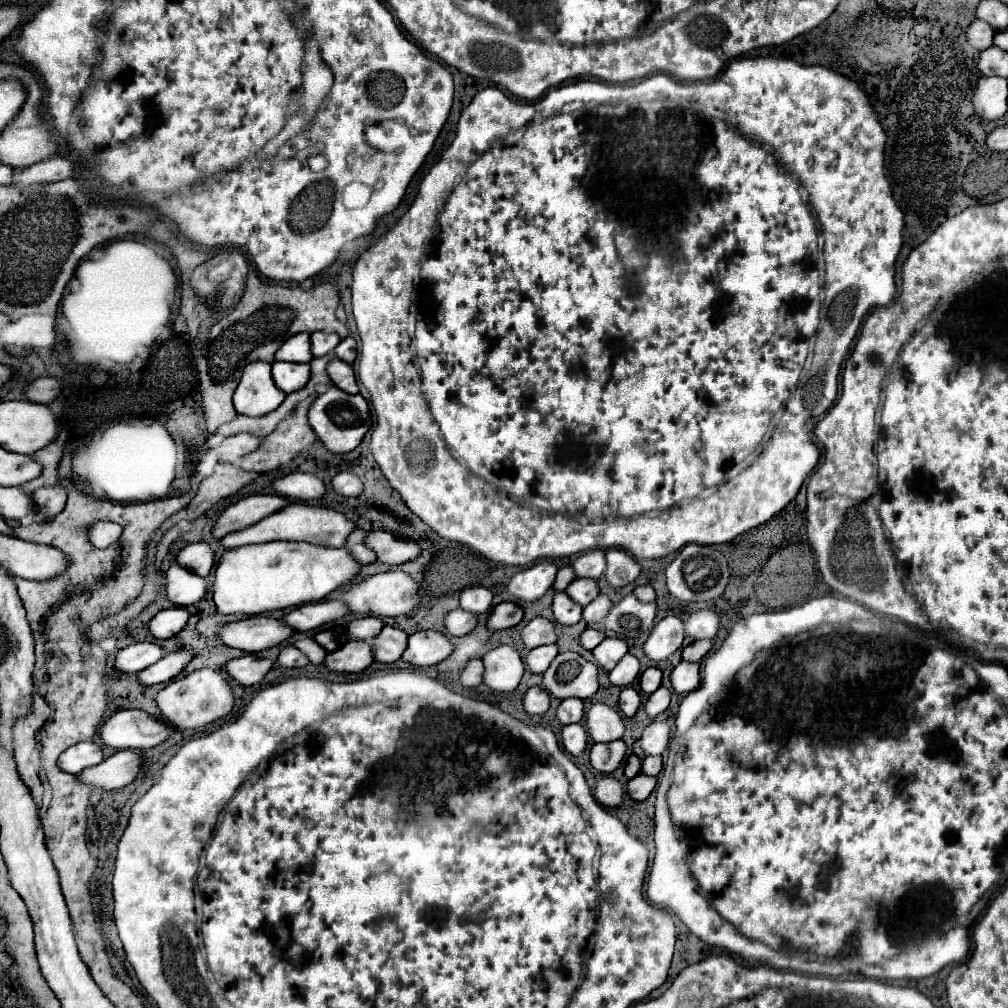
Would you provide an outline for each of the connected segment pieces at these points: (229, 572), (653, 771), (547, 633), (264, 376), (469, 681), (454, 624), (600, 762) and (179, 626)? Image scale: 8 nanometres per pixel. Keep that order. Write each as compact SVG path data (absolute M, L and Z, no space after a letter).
M290 541L238 547L226 551L216 567L214 603L218 607L218 613L240 613L240 615L260 615L276 609L298 607L304 603L316 603L326 599L332 591L356 579L360 571L362 565L352 557L352 553L346 547L334 549Z
M646 757L642 761L642 773L656 777L660 771L662 771L662 757Z
M534 617L522 631L522 641L528 649L540 647L540 645L548 645L548 643L556 643L556 631L554 631L554 623L544 619L544 617Z
M252 361L242 369L240 383L234 391L234 407L240 415L262 417L284 401L286 393L274 385L270 367L268 361Z
M474 659L462 671L460 681L464 687L476 687L482 683L482 677L484 677L484 663L482 663L482 659Z
M454 609L446 615L444 623L446 623L446 633L450 633L452 637L462 637L476 629L478 619L474 613L468 613L464 609Z
M610 741L610 743L594 743L590 749L590 763L594 769L602 773L614 773L622 763L626 753L624 741Z
M170 607L156 613L156 617L148 623L148 629L156 639L168 639L180 633L188 623L188 619L190 619L190 613L186 607Z

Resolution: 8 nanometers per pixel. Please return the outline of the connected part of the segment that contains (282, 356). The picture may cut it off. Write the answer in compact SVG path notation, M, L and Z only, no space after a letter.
M298 333L282 343L276 351L276 361L290 361L290 363L308 363L312 361L310 353L310 335Z

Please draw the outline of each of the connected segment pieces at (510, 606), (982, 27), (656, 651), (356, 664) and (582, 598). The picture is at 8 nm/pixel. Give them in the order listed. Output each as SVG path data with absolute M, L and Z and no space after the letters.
M500 603L500 605L496 605L492 609L490 619L488 619L488 625L494 631L508 629L508 627L518 625L522 621L522 617L524 617L524 611L516 603Z
M976 19L976 21L968 27L966 35L968 35L970 45L974 45L978 51L984 51L984 49L988 49L988 47L994 43L996 31L994 31L986 21Z
M664 617L650 633L648 641L644 643L644 653L652 661L668 659L674 651L682 647L682 641L686 637L684 623L678 617Z
M352 639L340 649L328 653L326 667L332 671L346 671L346 673L360 673L370 663L374 663L374 649L368 641Z
M574 579L574 581L566 587L566 593L568 593L576 603L580 603L582 607L586 607L594 597L598 597L600 587L598 587L598 581L594 581L594 579Z

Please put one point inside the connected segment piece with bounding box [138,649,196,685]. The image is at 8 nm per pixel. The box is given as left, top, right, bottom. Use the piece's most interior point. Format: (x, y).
(173, 663)

